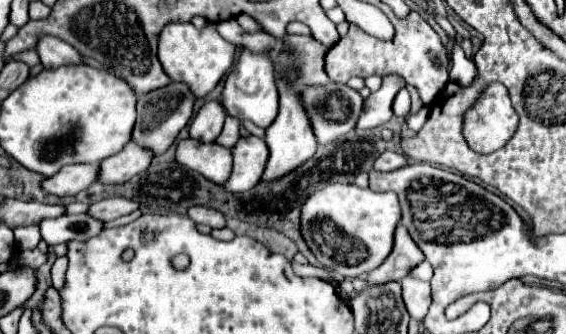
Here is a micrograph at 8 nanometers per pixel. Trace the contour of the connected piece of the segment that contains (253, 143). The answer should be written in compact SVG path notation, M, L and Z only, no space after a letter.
M241 137L239 143L231 149L233 153L233 173L223 185L231 193L243 193L253 189L265 171L269 149L259 137Z

